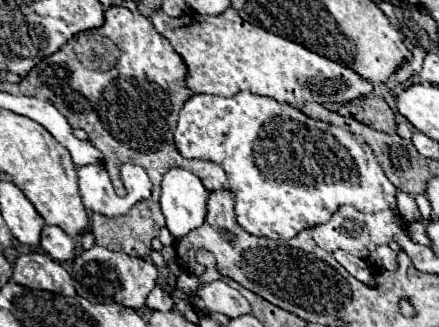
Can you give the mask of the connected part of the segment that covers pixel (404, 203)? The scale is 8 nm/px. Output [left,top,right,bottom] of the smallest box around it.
[397,191,421,223]

